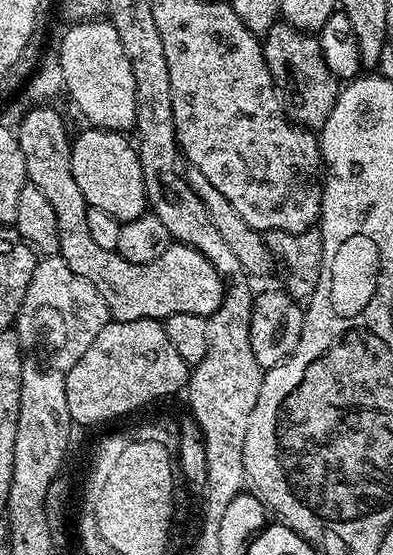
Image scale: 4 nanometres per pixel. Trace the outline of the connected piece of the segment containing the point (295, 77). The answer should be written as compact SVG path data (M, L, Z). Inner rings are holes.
M277 23L270 27L268 33L263 34L262 44L270 75L276 82L277 90L284 92L282 101L286 106L287 116L295 124L309 130L323 129L326 119L330 119L330 111L334 111L334 103L342 85L326 67L319 36L304 33L287 23Z

